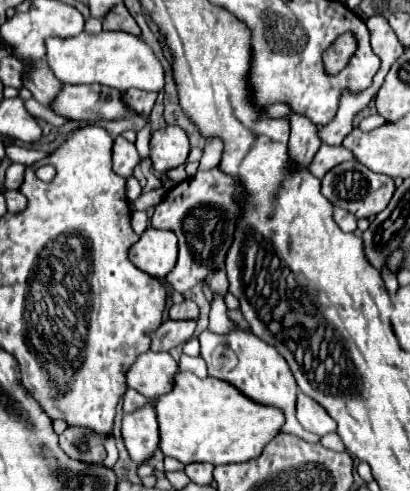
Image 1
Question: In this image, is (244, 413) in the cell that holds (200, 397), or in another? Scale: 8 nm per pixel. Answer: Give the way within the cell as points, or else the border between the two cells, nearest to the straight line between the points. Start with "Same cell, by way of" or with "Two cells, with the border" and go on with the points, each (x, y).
Same cell, by way of (222, 407)

